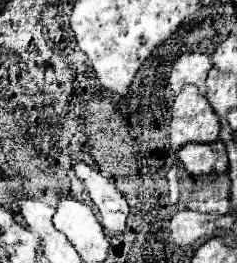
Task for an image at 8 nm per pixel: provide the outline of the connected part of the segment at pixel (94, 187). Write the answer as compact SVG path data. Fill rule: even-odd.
M74 161L74 171L88 187L88 195L100 211L102 227L110 225L114 227L114 233L122 233L126 229L126 219L130 215L130 207L124 195L112 185L110 179L102 177L98 171L94 171L82 161Z

